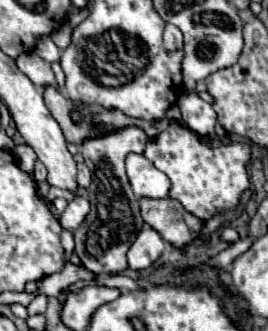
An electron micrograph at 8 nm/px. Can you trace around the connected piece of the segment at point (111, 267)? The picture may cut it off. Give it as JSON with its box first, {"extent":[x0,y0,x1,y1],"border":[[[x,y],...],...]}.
{"extent":[75,126,147,274],"border":[[[125,126],[111,134],[99,138],[87,138],[81,142],[81,154],[85,164],[93,172],[91,186],[87,188],[87,198],[91,202],[91,212],[85,222],[75,230],[75,254],[81,264],[95,274],[119,274],[127,268],[127,250],[135,236],[141,232],[143,220],[139,214],[139,200],[131,190],[125,174],[125,156],[129,152],[143,152],[147,136],[137,126]]]}

